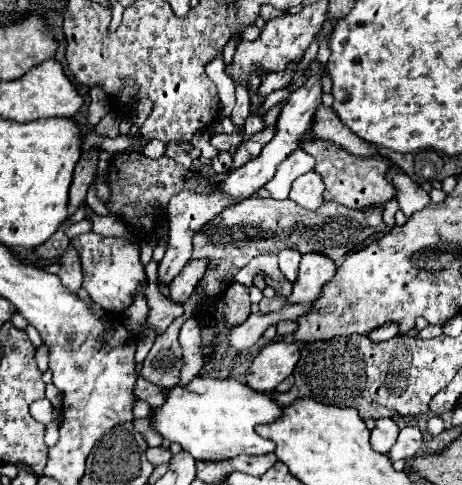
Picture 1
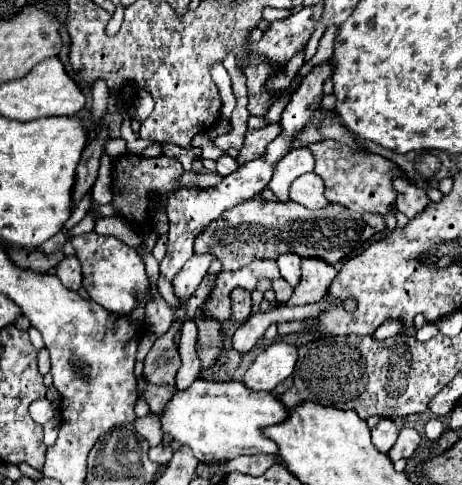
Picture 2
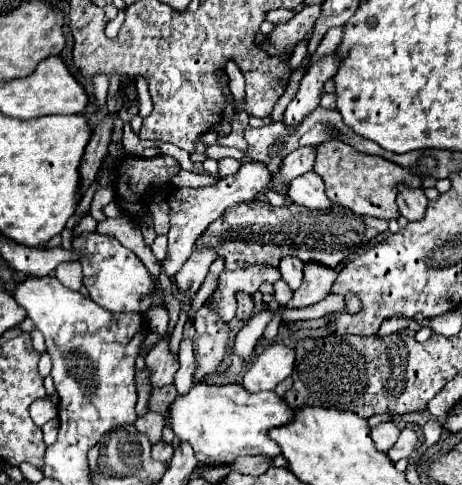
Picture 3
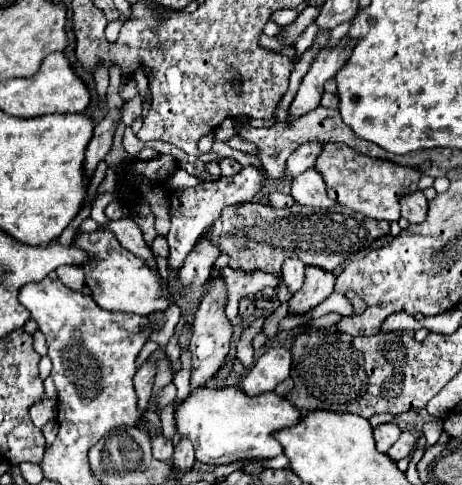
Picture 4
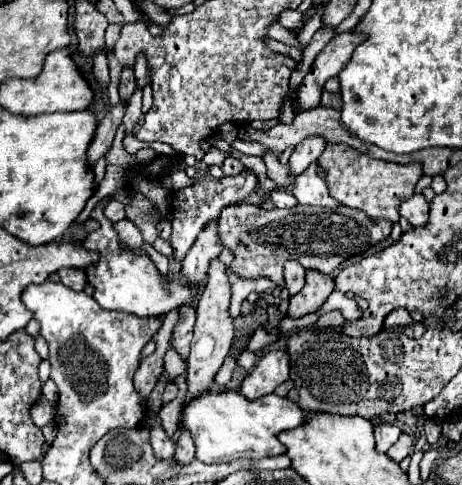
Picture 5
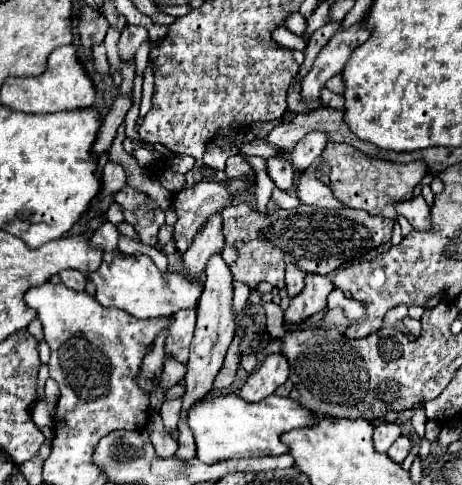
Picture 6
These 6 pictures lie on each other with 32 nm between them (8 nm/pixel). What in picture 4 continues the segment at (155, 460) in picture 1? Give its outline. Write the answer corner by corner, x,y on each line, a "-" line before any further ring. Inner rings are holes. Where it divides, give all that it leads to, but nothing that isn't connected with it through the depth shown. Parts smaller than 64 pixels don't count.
162,434
152,440
152,454
154,454
156,460
170,460
172,452
174,452
172,442
168,442

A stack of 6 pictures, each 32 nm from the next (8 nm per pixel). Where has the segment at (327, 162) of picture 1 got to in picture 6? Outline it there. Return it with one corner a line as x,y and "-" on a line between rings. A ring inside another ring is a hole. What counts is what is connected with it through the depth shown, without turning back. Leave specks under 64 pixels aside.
328,142
328,146
322,152
322,162
330,166
330,190
336,196
336,200
340,200
348,208
358,208
372,216
384,216
390,220
398,218
394,204
398,204
400,200
410,200
412,190
426,174
426,164
420,160
410,164
384,162
366,156
348,144
336,144
336,142

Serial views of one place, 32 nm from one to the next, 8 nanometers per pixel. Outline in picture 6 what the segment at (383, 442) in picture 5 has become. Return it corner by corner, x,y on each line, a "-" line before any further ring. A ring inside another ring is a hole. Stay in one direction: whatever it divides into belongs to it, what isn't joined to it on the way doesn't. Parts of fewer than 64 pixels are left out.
382,422
378,426
374,426
374,448
376,452
386,452
400,436
400,426
398,424
388,424

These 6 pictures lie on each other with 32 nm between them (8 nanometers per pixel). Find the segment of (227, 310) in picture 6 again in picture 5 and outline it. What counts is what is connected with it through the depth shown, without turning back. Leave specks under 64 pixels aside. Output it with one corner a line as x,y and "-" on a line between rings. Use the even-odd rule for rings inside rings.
212,260
210,270
208,270
206,290
196,308
194,338
192,338
192,348
190,348
190,356
188,356
188,396
186,396
186,400
192,400
194,396
198,396
200,392
210,388
216,372
220,370
224,358
228,356
228,350
230,350
230,344
234,338
234,324
228,314
228,304
230,304
230,288
228,288
226,268
218,260
-
182,432
180,434
180,440
176,444
176,454
174,454
174,460
178,464
190,464
194,458
194,444
192,444
192,438
188,432

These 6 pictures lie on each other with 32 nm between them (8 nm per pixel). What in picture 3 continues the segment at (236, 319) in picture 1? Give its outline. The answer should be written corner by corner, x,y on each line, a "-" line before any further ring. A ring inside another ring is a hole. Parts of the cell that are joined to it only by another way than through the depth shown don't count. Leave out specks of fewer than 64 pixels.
240,292
240,296
236,296
236,318
246,322
252,316
252,308
254,308
252,298
248,294

